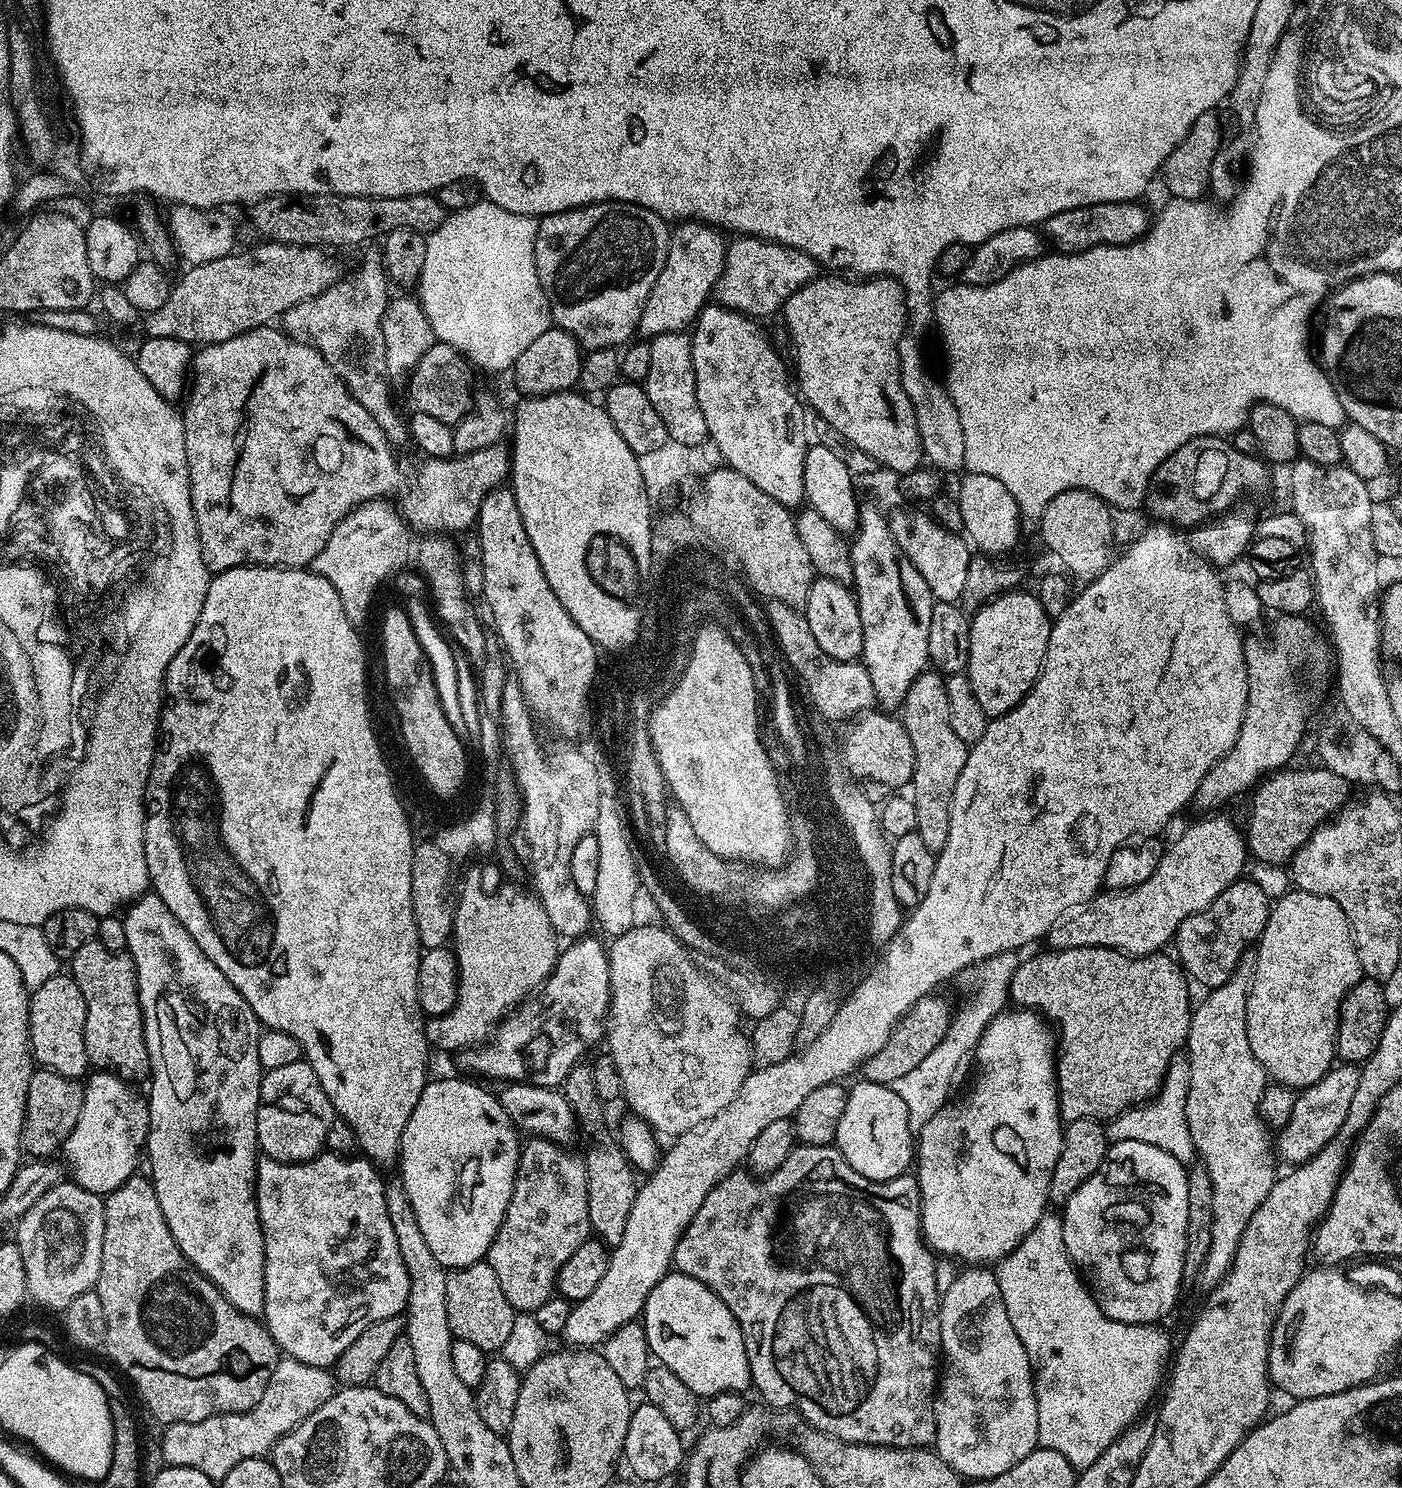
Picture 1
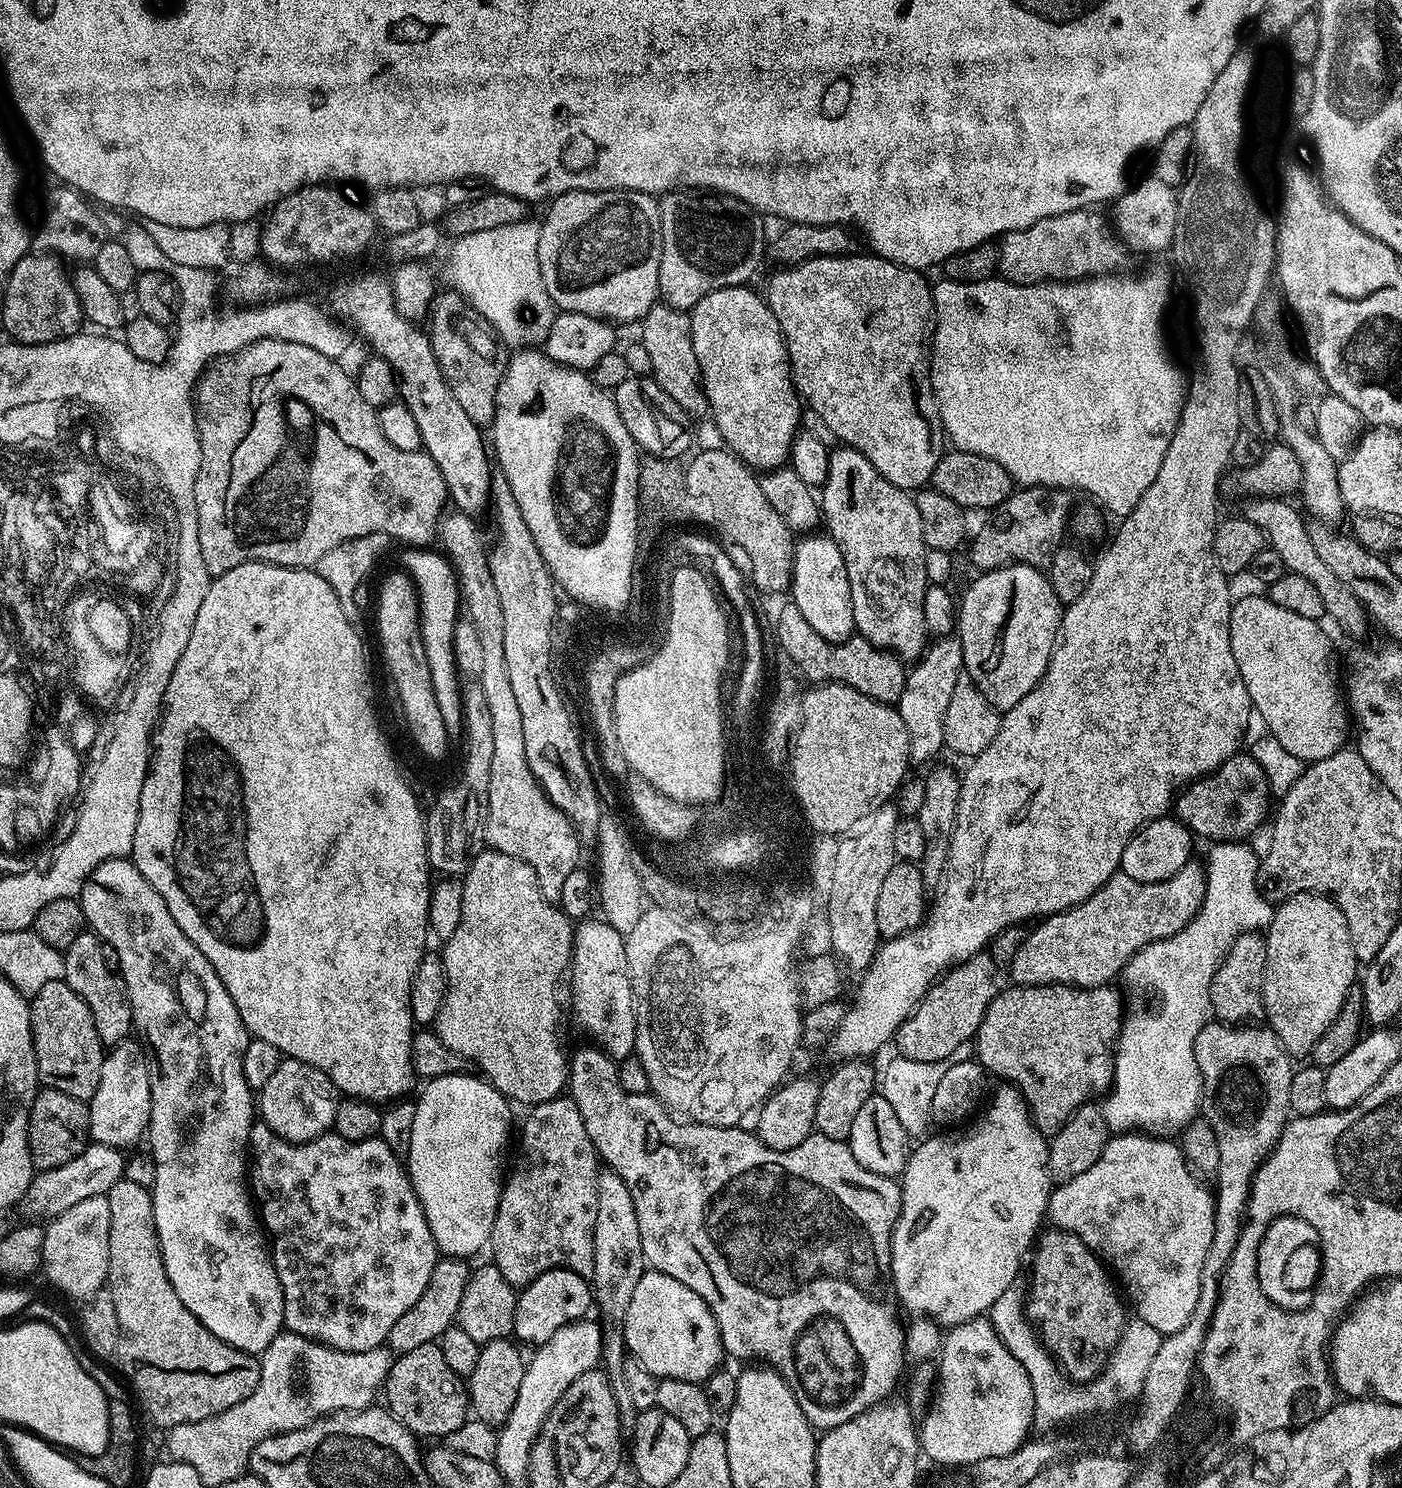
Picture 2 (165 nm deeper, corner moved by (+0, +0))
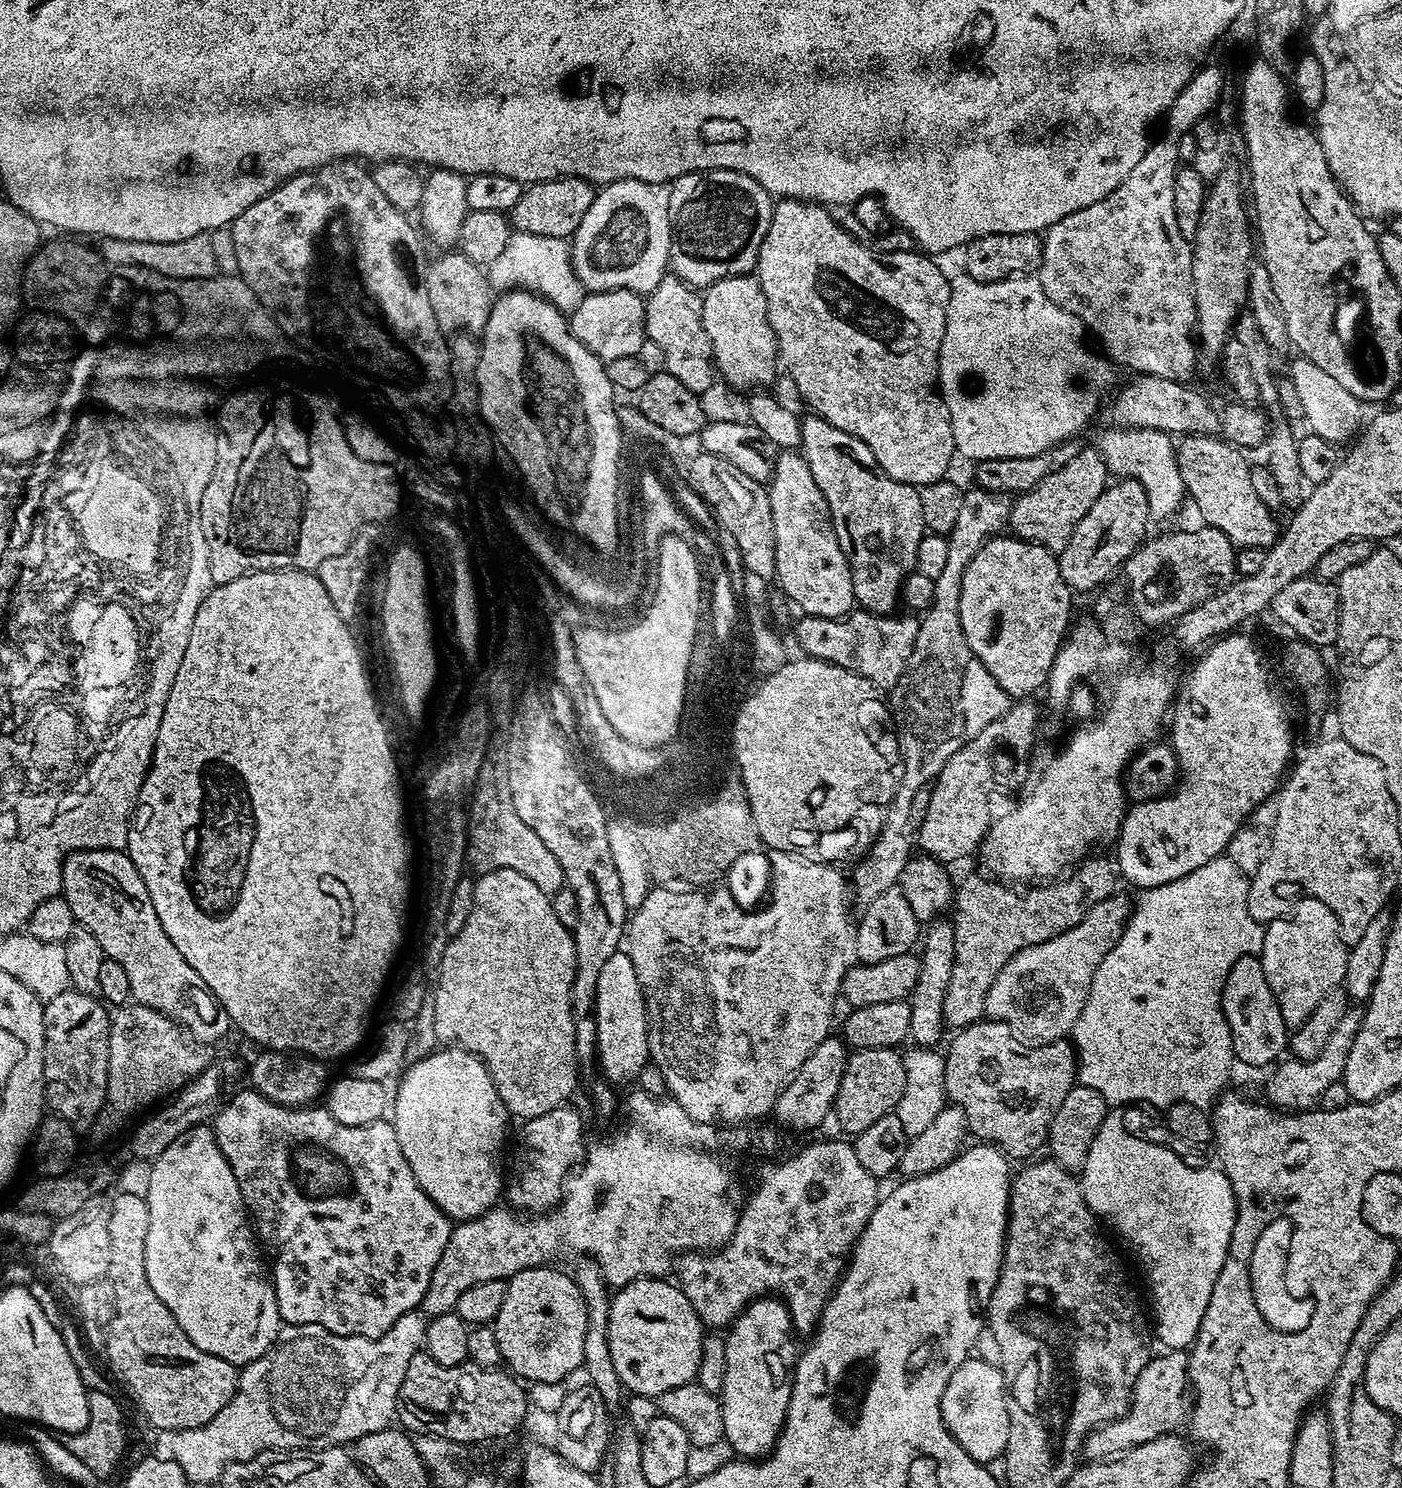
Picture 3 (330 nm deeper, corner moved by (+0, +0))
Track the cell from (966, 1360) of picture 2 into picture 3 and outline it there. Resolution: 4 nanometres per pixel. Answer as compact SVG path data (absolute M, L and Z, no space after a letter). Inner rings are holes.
M969 1358L950 1374L946 1390L942 1394L942 1422L950 1434L979 1464L991 1465L991 1460L999 1461L1006 1450L1010 1438L1010 1414L1008 1413L1008 1393L1004 1391L1004 1373L997 1365L979 1358Z

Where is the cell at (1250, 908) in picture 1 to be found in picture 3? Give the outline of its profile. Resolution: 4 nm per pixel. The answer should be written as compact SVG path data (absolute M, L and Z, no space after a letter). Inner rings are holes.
M1259 955L1243 956L1234 962L1222 990L1222 1010L1232 1035L1232 1055L1239 1063L1241 1060L1252 1068L1264 1068L1275 1065L1285 1055L1290 1029L1282 1018L1282 1010L1278 1010L1270 982L1266 982Z

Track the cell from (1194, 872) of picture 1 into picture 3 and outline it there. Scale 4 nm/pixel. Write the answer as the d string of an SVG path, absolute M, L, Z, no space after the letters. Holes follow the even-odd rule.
M1113 894L1095 904L1078 926L1014 954L986 994L984 1016L1010 1026L1017 1036L1036 1046L1065 1039L1078 1022L1082 1006L1086 1006L1102 958L1110 954L1133 915L1130 900L1120 895Z

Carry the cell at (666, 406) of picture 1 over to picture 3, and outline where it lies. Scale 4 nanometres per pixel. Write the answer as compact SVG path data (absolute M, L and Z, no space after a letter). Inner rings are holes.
M665 274L662 282L647 293L644 302L648 339L658 342L662 354L666 354L666 371L678 378L686 390L697 394L709 389L718 376L716 363L712 360L710 338L706 336L706 326L702 324L703 306L703 295L674 274Z

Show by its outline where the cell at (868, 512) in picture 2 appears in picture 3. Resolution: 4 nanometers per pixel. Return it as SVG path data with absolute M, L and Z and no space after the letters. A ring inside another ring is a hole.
M805 415L800 421L800 429L804 461L810 466L810 474L814 474L814 482L818 482L818 490L822 490L828 503L834 534L838 534L838 546L842 546L842 554L848 556L856 604L863 611L873 612L878 616L891 616L901 603L904 580L915 569L918 542L922 542L926 534L920 488L915 484L903 484L890 478L890 474L886 474L882 466L878 466L866 442L846 434L846 430L838 430L838 426L830 426L830 422L818 415Z

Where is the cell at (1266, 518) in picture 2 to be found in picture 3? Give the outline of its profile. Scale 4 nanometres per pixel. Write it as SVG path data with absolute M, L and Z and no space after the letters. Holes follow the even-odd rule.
M1188 434L1179 441L1176 461L1182 474L1187 495L1196 503L1200 516L1209 528L1222 530L1237 549L1272 547L1280 535L1274 512L1258 498L1250 482L1250 464L1244 461L1245 453L1235 444L1216 434Z

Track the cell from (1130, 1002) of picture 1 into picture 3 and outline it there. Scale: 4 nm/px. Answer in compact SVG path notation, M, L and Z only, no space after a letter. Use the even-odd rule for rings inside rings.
M981 1018L975 1024L959 1029L953 1036L956 1037L944 1056L946 1094L955 1107L964 1111L969 1133L976 1136L977 1141L993 1144L1013 1161L1027 1161L1035 1157L1035 1152L1048 1143L1048 1128L1054 1122L1054 1114L1058 1114L1058 1106L1062 1106L1066 1094L1070 1094L1070 1090L1077 1087L1075 1047L1067 1039L1056 1040L1053 1044L1026 1046L1025 1041L1010 1026L987 1018Z

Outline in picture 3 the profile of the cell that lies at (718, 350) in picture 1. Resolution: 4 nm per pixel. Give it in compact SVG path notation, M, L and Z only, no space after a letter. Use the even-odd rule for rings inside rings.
M749 274L746 276L731 276L725 280L719 280L710 285L703 293L704 306L702 308L702 324L706 326L706 336L710 338L710 346L712 347L712 360L716 363L716 370L719 379L728 385L732 390L739 390L738 388L754 388L756 390L759 384L775 381L778 375L778 349L776 347L776 331L770 326L770 318L766 310L766 294L762 294L762 286L760 281L756 279L755 275Z

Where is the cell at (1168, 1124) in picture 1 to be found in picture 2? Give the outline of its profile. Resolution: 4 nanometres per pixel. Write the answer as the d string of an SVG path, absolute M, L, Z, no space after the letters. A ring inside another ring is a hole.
M1226 840L1211 845L1206 859L1206 894L1202 906L1188 925L1178 934L1165 940L1150 942L1138 950L1124 967L1122 981L1132 996L1148 1000L1137 1008L1127 1009L1116 1042L1112 1065L1112 1087L1102 1100L1104 1117L1109 1133L1128 1134L1135 1130L1140 1134L1172 1138L1179 1134L1200 1112L1202 1078L1198 1062L1194 1058L1194 1042L1209 1023L1210 982L1218 966L1224 961L1230 946L1244 932L1266 930L1272 921L1273 901L1260 890L1258 877L1261 857L1256 856L1248 842Z

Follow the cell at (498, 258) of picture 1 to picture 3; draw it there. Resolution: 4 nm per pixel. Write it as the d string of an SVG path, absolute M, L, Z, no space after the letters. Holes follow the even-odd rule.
M516 232L492 264L487 265L488 280L497 293L513 290L535 292L555 304L559 312L571 314L584 301L586 290L572 267L572 250L568 240L546 238L542 234Z

